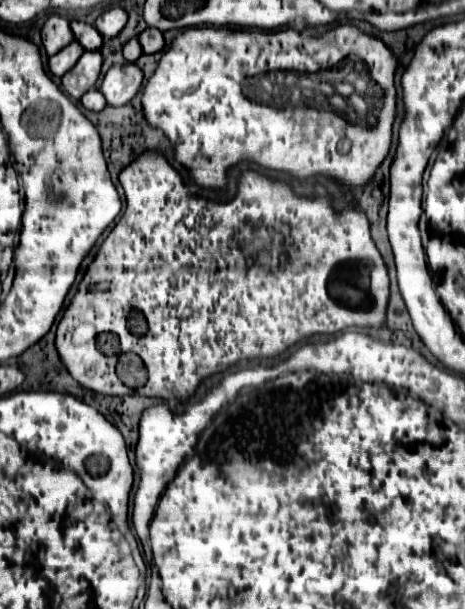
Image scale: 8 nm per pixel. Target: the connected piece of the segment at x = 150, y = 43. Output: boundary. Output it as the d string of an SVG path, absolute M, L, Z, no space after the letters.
M147 28L145 32L141 32L139 34L139 42L141 42L145 54L155 54L155 52L159 52L165 46L163 32L155 30L155 28Z

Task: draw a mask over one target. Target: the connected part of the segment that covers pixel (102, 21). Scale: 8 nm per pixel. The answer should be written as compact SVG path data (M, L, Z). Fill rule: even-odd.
M115 6L115 8L103 12L103 14L97 18L95 28L103 34L103 38L115 38L115 36L123 30L125 24L127 24L127 12L125 12L123 8Z

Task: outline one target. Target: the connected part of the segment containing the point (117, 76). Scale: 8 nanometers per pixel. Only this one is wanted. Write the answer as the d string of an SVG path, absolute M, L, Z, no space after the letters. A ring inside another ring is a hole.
M125 62L109 68L109 72L103 78L101 92L105 94L107 104L125 106L139 92L141 84L143 84L143 70L133 62Z

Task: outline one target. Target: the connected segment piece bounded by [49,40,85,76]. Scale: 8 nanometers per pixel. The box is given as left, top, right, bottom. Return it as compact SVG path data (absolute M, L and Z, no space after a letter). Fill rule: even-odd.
M73 40L73 42L67 44L61 52L57 52L55 56L49 58L49 70L51 70L55 76L63 76L67 70L71 70L71 68L77 64L77 60L81 58L83 52L85 52L85 50L79 48L79 42Z

